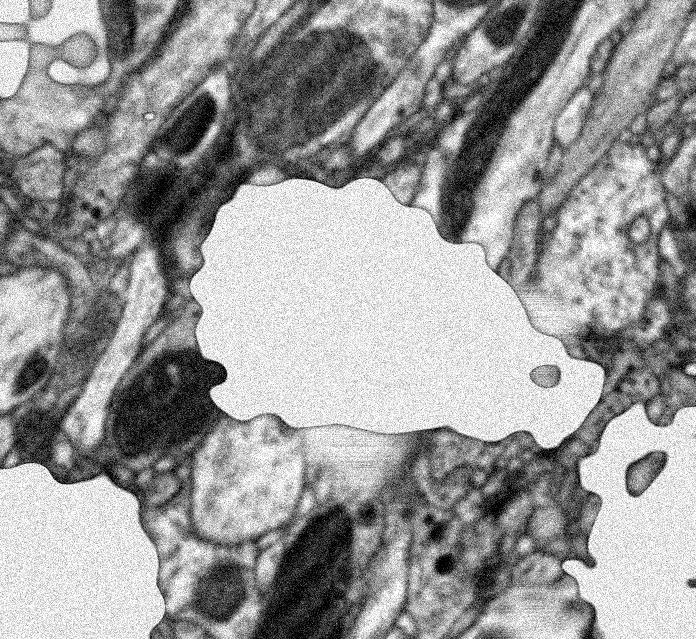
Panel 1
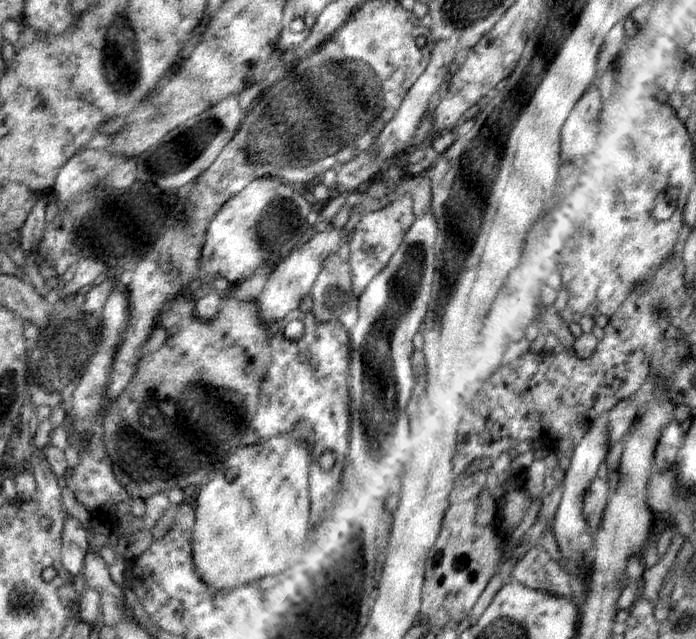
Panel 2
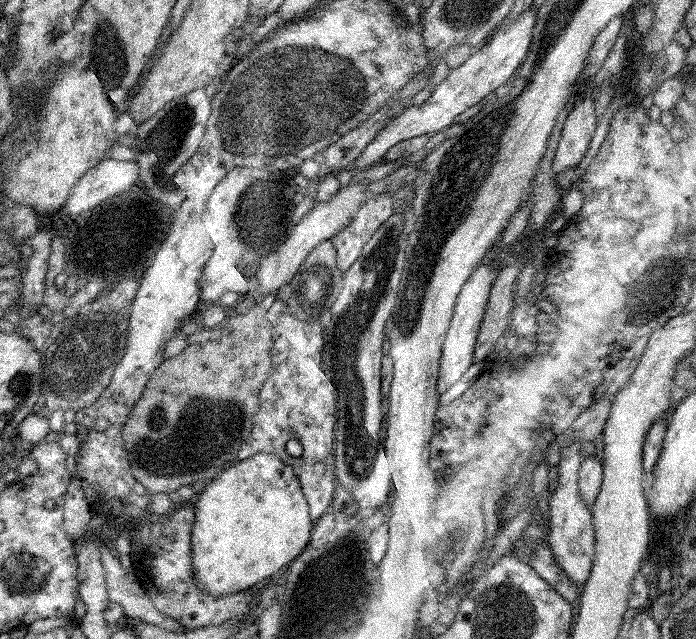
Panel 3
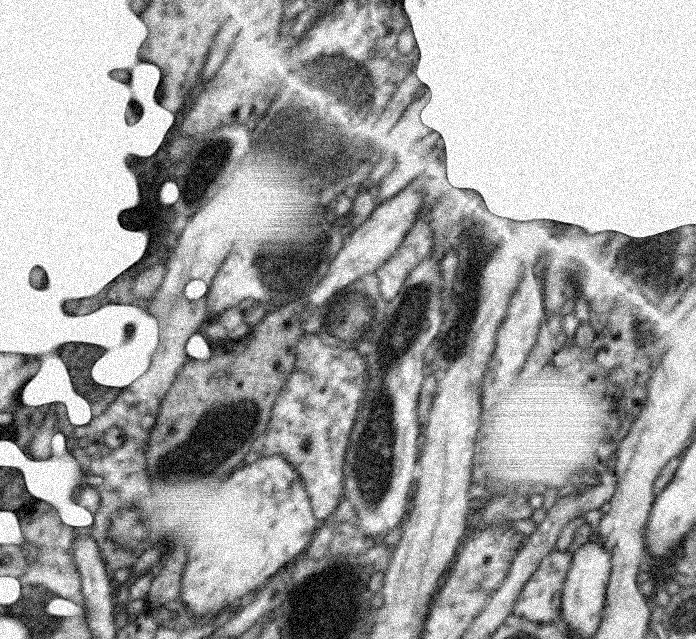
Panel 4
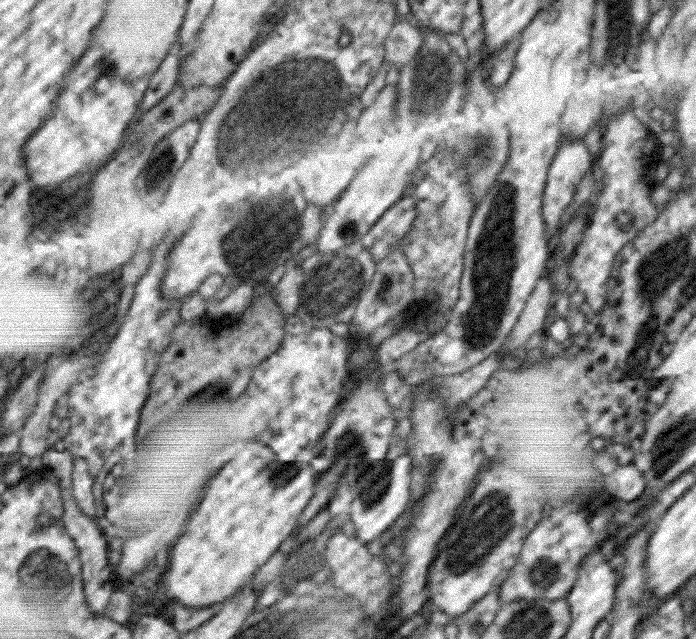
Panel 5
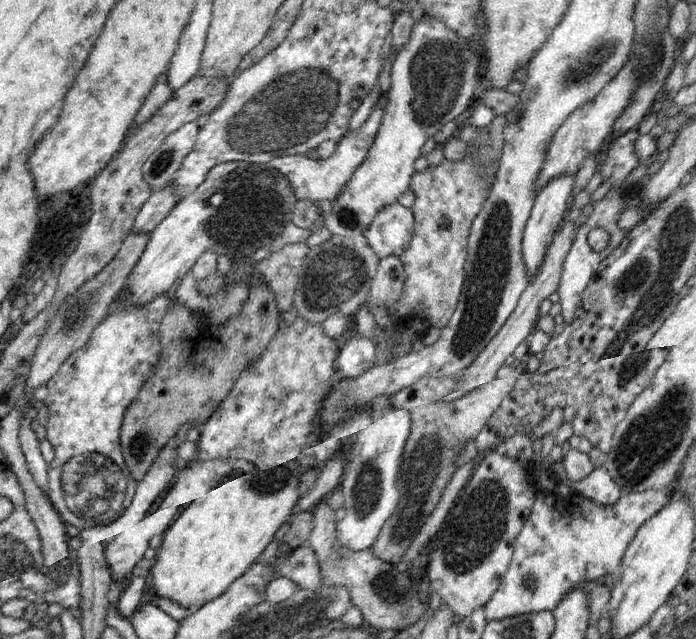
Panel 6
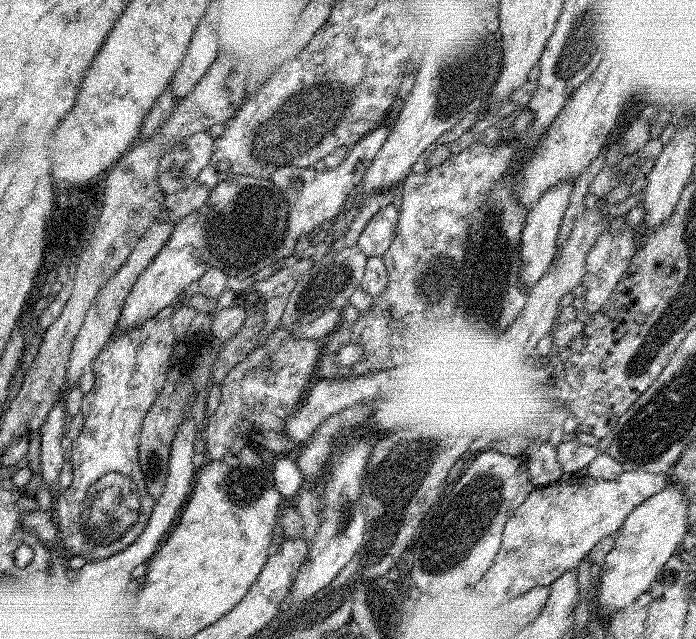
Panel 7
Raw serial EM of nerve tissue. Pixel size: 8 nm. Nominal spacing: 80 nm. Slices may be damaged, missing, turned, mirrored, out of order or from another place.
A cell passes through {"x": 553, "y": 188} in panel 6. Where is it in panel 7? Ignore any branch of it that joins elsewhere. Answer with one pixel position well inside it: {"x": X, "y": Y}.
{"x": 538, "y": 253}

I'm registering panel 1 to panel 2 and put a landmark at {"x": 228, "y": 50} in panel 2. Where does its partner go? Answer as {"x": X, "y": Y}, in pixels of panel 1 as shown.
{"x": 212, "y": 26}

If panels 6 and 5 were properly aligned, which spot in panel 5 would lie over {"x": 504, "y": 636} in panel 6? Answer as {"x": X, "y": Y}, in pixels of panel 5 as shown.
{"x": 511, "y": 630}

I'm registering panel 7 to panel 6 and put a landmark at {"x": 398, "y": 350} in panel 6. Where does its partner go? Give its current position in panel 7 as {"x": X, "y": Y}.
{"x": 398, "y": 352}

